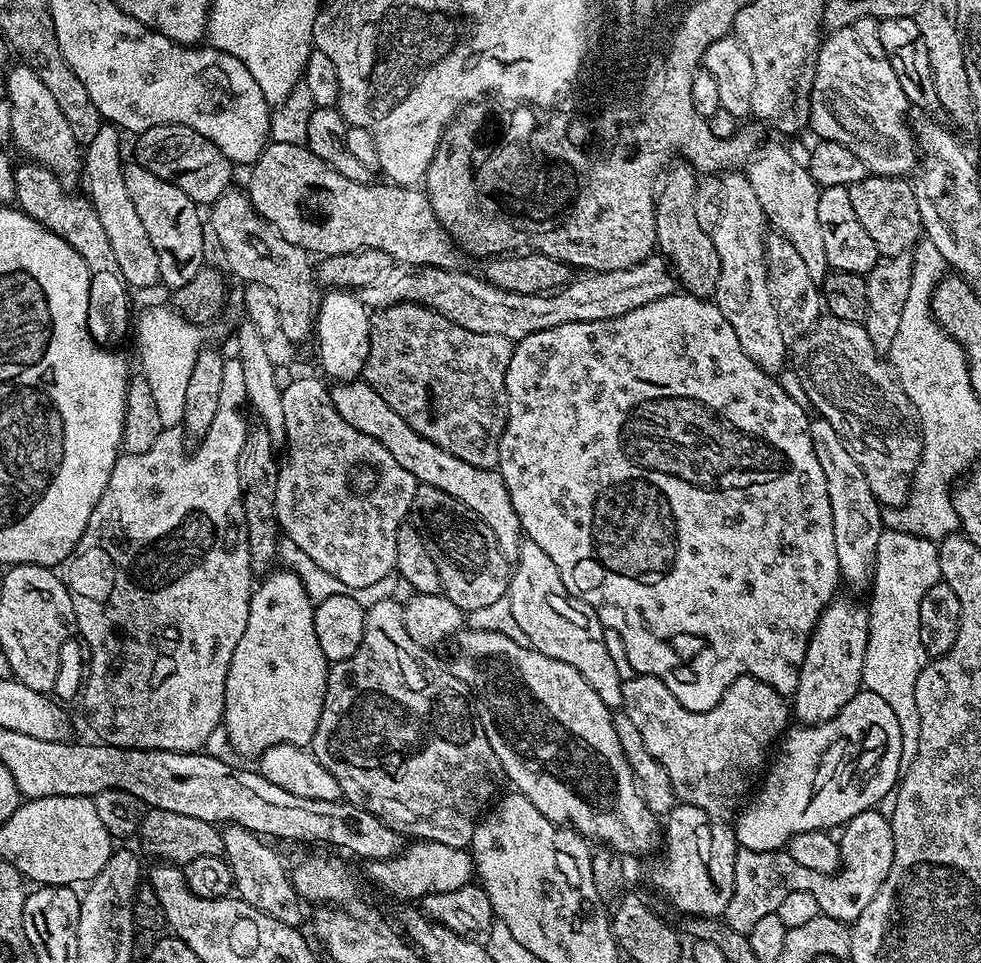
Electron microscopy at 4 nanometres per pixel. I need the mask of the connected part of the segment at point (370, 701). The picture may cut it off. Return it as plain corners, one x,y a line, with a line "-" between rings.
396,598
375,602
365,611
366,630
362,630
362,646
350,654
342,662
332,664
328,669
328,681
326,682
326,698
322,706
322,714
318,718
318,730
314,730
314,738
310,745
310,751
316,756
334,778
338,778
338,786
343,799
349,804
357,804
370,814
374,814
384,824
388,824
397,832
408,838
416,840
433,840
442,842
442,846
454,846
455,848
468,848
474,838
474,830
479,825
483,815
490,805
501,795
500,783
505,783
506,777
502,770
502,762
498,762
498,754
494,754
494,746
490,746
490,738
486,738
486,730
482,730
482,722
474,711
474,700
467,686
460,681
459,675
451,672
442,661
436,657
435,651
420,648
410,634
406,634
406,622
404,621
404,604

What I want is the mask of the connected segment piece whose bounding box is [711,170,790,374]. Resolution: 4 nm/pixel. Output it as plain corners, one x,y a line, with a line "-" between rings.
733,170
723,177
724,202
718,206
718,217
711,229
714,250
718,250
720,269
714,302
722,310
726,322
734,326
742,350
762,371
780,374
784,368
784,359
789,359
790,345
782,338
778,326
778,310
772,297
771,284
768,281
767,254
765,252
766,217
764,202
754,194
747,175
743,171

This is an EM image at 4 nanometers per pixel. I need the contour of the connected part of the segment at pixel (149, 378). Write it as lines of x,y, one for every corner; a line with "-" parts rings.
167,303
164,304
156,304
153,308
146,309
141,316
139,313
134,324
134,336
136,332
136,344
140,347
139,371
146,378
146,382
150,382
150,391
154,394
162,426
166,429
177,427
184,419
186,382
190,382
190,370
194,370
194,358
198,358
206,340
200,333
203,332
201,325
193,324
181,316
175,308

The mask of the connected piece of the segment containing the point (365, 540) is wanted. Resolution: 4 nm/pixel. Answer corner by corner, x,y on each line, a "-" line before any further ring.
297,375
282,391
282,411
286,414
284,440
288,457
283,458
277,474
274,506
279,531
294,540
295,545
308,554
319,567
344,582
348,589
369,586
394,571
394,542
398,530
409,515
417,490
416,479
410,470
398,466
390,450
382,442
374,442
370,434
354,430
346,418
334,410
332,393
319,375

